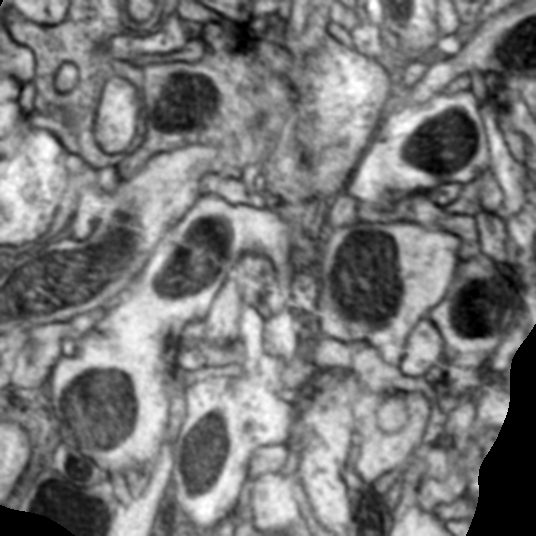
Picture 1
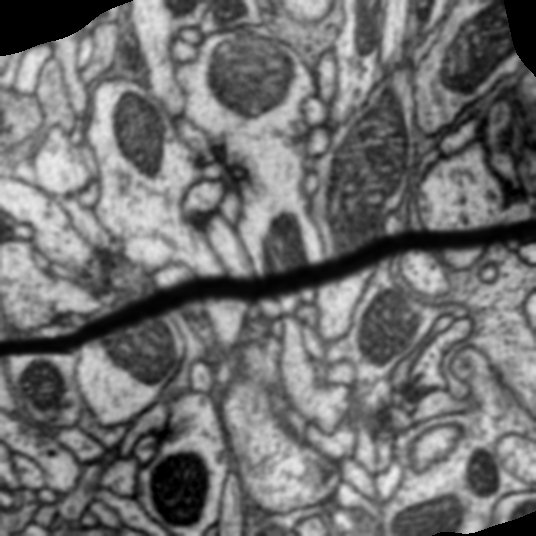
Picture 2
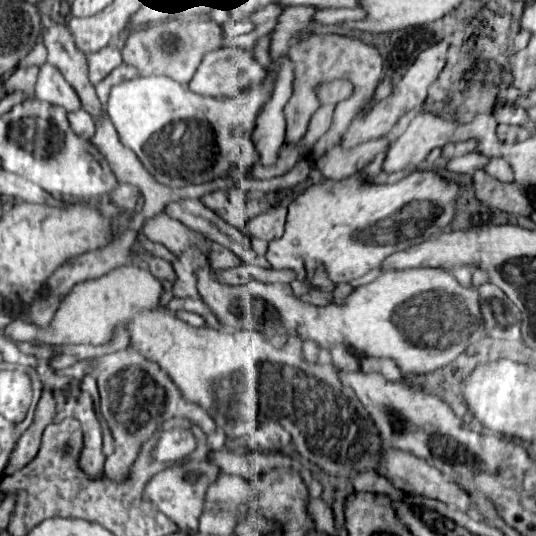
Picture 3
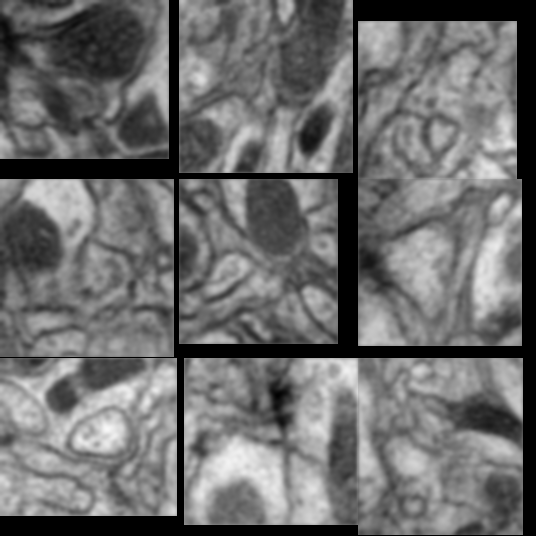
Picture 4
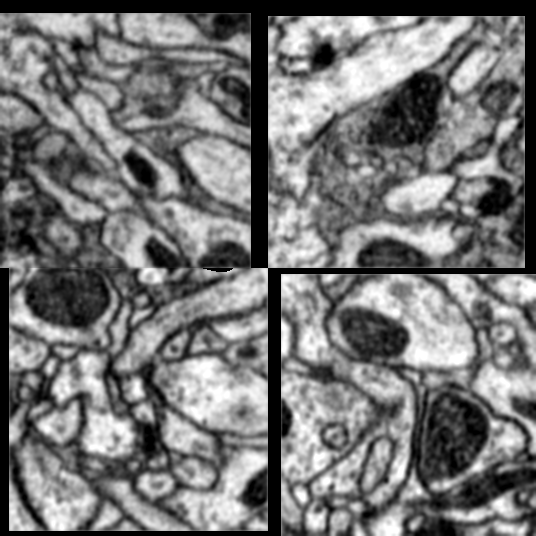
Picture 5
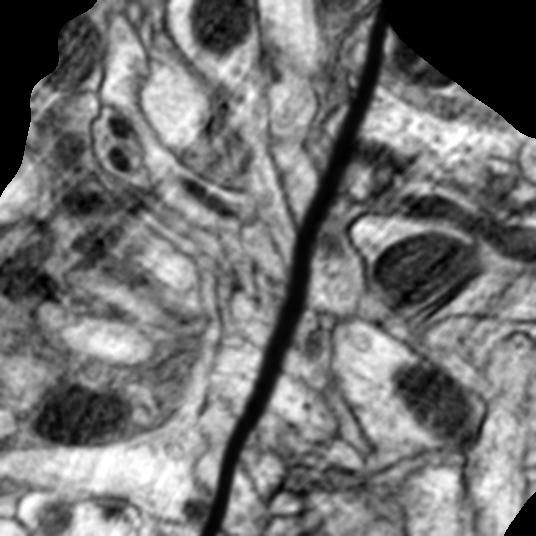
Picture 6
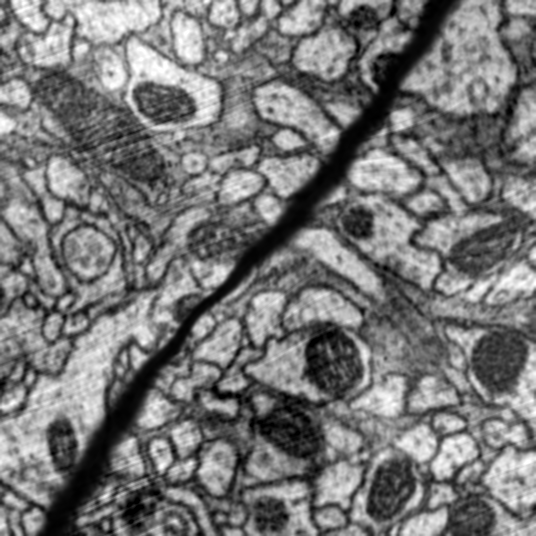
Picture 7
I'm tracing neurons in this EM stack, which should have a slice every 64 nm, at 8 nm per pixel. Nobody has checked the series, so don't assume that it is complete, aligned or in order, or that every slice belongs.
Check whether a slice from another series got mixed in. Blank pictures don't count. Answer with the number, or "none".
7

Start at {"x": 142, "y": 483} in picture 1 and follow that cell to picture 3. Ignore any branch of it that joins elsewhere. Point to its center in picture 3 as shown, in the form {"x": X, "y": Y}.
{"x": 463, "y": 274}

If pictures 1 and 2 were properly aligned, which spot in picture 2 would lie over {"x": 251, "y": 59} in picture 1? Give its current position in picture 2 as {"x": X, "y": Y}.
{"x": 366, "y": 417}

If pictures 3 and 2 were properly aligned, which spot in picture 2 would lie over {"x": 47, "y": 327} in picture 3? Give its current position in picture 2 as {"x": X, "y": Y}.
{"x": 340, "y": 441}

